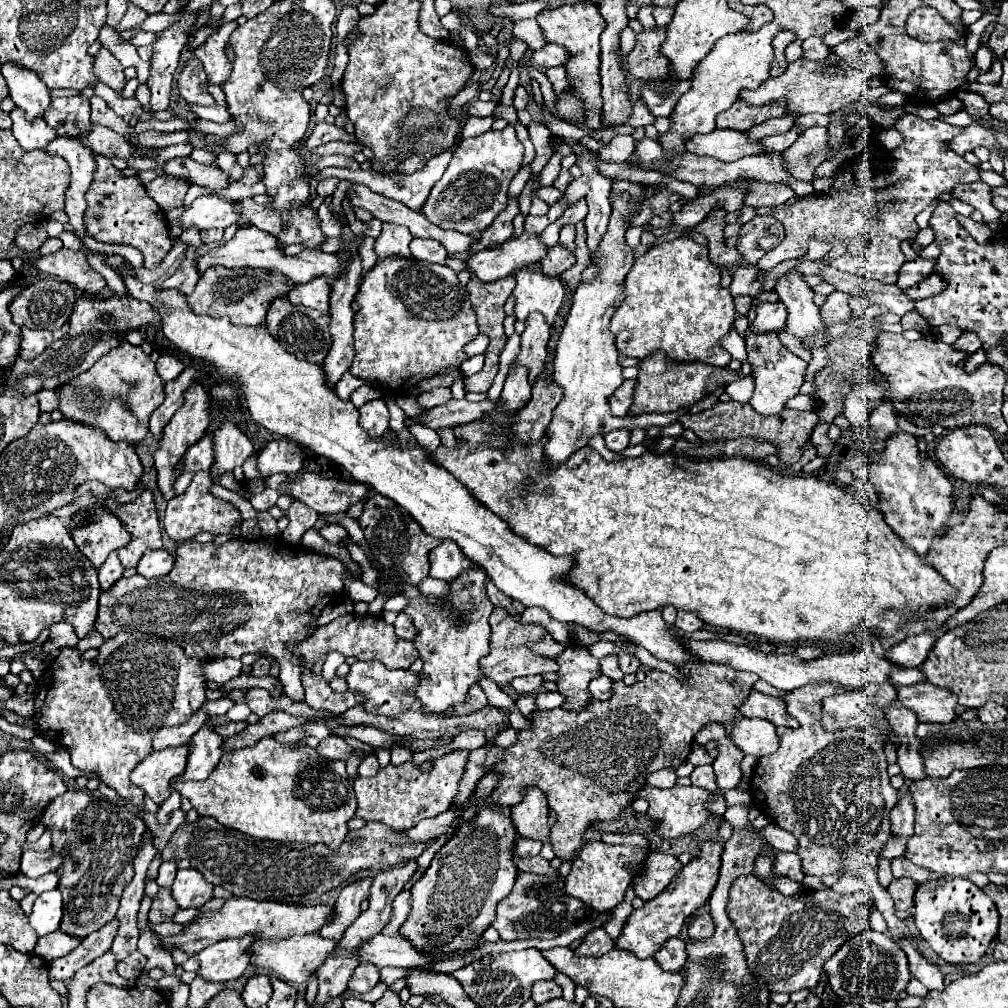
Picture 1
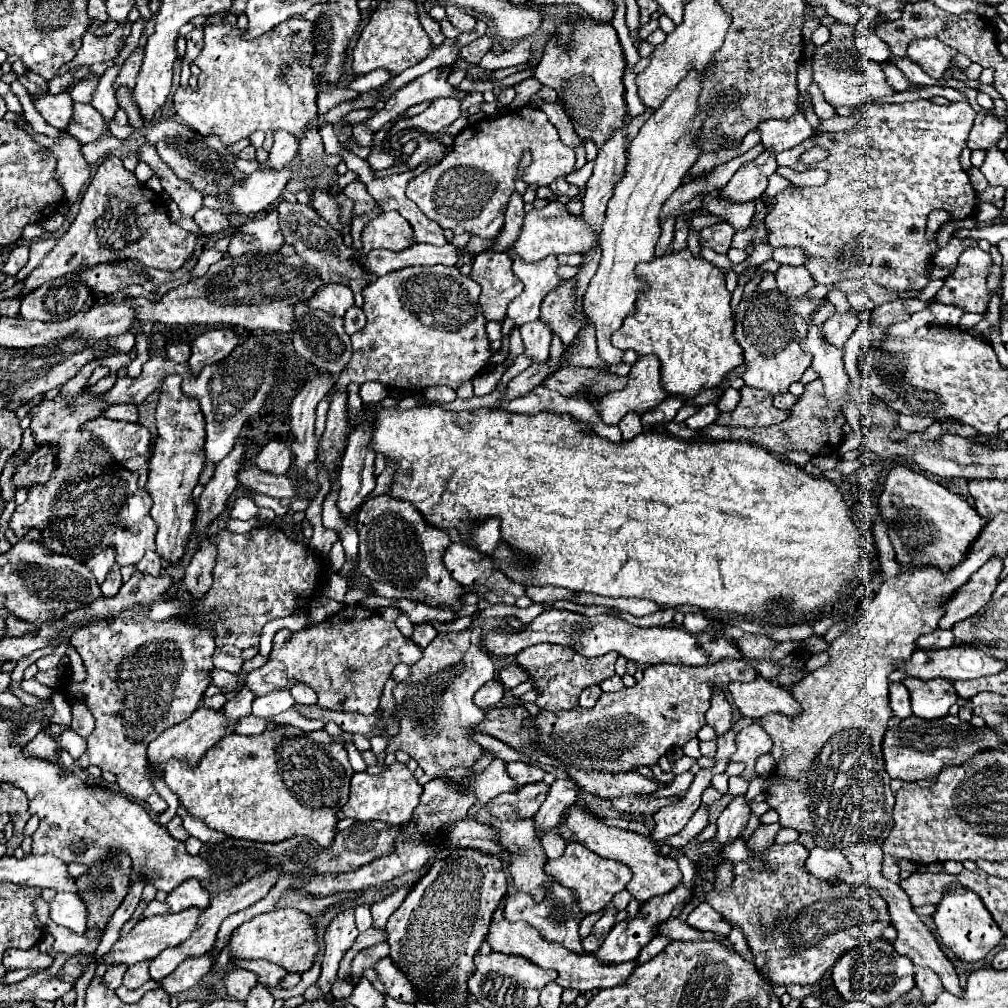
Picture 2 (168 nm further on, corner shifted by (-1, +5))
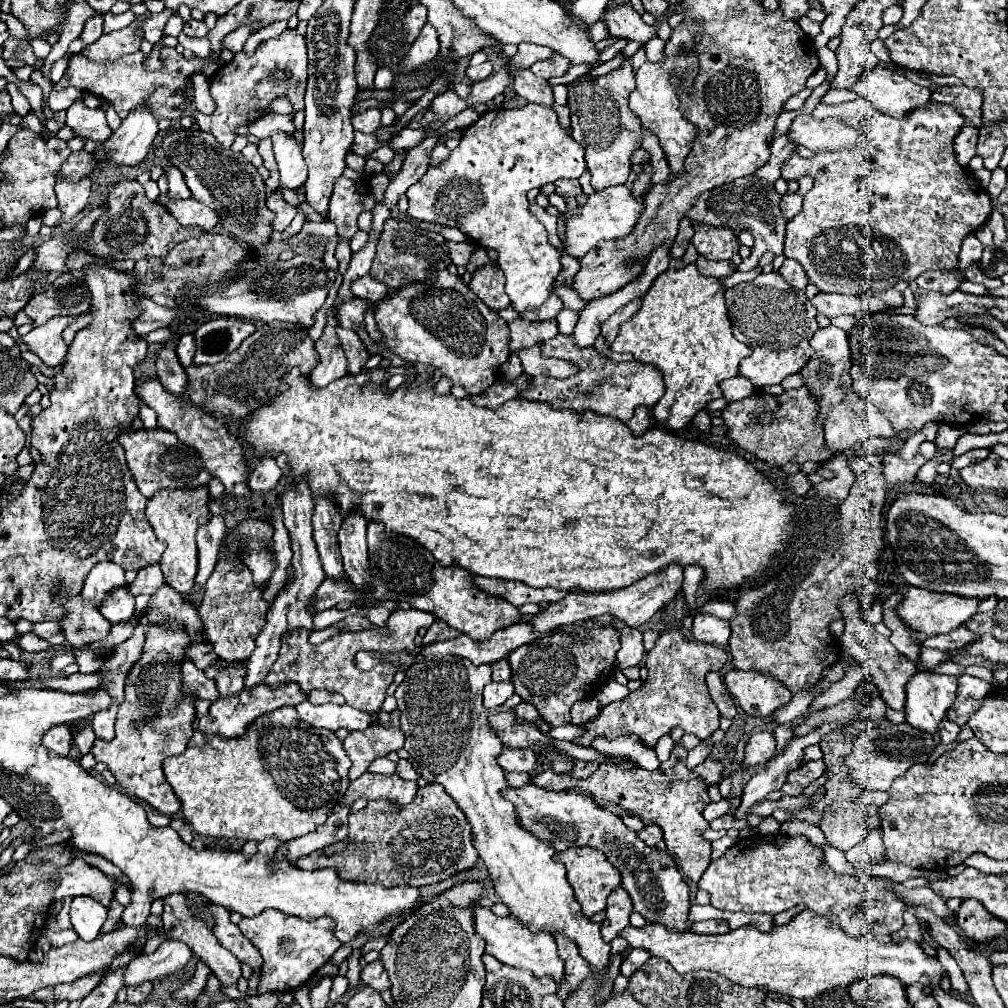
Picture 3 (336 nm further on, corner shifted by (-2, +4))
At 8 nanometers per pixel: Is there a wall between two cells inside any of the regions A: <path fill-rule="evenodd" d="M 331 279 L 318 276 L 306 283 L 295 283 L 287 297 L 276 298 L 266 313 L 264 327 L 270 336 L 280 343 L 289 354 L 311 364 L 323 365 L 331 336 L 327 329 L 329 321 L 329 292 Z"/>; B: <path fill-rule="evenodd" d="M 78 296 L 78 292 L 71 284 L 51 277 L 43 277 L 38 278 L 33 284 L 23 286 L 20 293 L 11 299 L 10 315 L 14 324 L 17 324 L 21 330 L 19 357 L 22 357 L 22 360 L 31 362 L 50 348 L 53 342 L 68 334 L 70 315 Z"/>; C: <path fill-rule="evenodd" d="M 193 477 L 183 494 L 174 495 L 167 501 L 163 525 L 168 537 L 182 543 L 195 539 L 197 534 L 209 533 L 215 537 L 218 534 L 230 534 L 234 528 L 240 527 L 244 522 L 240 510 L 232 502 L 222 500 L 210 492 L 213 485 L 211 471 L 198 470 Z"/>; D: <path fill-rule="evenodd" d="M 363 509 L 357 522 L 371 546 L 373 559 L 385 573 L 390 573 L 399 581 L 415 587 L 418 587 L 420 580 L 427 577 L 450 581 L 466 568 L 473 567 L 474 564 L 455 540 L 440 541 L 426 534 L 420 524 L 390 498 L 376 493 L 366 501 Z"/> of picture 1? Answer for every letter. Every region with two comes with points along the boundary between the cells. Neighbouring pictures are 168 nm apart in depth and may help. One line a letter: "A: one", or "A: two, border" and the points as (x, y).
A: two, border (287, 297), (292, 303), (312, 307), (328, 314)
B: two, border (68, 322), (66, 321), (56, 329), (31, 329), (25, 325), (20, 327)
C: one
D: two, border (441, 543), (432, 547), (426, 555), (429, 564), (429, 576)

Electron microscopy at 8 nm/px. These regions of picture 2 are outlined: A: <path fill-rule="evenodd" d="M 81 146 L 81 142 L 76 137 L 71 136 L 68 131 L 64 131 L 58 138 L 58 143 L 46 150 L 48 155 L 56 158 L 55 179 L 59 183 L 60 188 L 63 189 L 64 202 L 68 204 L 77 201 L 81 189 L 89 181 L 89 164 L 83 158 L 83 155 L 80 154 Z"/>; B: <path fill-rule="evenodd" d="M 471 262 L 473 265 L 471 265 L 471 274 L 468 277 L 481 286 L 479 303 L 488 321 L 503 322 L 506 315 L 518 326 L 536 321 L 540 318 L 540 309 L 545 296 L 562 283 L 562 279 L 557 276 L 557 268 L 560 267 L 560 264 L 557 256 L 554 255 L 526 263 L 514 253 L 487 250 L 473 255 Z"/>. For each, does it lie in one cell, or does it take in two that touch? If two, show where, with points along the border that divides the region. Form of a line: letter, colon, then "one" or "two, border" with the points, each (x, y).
A: one
B: two, border (510, 254), (512, 274), (523, 286), (519, 294), (507, 306), (506, 314)

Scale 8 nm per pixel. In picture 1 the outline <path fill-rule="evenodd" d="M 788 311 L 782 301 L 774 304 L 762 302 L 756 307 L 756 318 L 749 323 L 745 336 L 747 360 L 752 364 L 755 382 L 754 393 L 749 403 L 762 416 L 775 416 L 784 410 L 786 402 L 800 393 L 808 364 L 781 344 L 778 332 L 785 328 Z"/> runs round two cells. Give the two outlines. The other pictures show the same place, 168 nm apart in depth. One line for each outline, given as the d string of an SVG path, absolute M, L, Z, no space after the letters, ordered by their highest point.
M782 301L774 304L762 302L756 307L756 318L749 323L748 329L759 335L778 333L785 328L787 316L788 311Z
M747 329L745 335L747 360L752 364L751 369L756 384L749 403L758 414L775 416L785 409L788 400L800 393L808 364L781 344L778 333L769 332L768 335L759 335Z

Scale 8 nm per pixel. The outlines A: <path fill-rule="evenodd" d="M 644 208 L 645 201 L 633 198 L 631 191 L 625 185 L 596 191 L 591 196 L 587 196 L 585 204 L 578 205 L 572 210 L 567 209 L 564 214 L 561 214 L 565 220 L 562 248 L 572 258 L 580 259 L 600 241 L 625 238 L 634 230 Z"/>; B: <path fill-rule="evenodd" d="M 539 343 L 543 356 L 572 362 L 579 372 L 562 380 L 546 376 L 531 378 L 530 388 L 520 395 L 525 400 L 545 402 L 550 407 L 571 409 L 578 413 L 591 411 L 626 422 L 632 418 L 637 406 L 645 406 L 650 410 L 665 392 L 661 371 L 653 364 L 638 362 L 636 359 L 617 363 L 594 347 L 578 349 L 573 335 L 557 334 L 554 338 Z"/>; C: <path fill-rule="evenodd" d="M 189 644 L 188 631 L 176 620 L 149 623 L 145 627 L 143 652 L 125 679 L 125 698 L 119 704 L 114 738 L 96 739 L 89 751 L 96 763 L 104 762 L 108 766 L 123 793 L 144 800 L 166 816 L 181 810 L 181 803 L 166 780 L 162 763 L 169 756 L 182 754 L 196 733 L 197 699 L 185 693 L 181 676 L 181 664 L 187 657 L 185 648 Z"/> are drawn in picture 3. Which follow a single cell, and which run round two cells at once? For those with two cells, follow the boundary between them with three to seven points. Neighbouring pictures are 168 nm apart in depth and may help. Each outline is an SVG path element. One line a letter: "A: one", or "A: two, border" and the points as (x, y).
A: one
B: one
C: one

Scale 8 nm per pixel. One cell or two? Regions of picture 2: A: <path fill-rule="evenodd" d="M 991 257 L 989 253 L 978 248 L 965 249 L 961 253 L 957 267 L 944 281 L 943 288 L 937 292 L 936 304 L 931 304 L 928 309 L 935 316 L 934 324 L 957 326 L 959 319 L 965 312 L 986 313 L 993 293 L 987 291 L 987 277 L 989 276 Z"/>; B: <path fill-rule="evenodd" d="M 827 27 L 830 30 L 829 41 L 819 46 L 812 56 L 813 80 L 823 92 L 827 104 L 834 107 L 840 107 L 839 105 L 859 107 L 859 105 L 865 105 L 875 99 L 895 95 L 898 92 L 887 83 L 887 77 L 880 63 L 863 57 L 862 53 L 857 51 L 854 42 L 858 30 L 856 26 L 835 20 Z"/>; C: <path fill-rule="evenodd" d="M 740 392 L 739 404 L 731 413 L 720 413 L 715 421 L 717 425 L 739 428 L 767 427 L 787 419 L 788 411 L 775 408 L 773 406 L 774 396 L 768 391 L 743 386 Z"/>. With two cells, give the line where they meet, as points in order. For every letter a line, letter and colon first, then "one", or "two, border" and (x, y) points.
A: two, border (937, 302), (961, 306), (966, 311)
B: one
C: one

